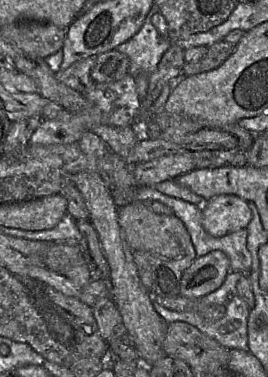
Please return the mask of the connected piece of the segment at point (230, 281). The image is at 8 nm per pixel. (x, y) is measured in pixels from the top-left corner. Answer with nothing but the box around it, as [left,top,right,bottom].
[152,271,250,350]

